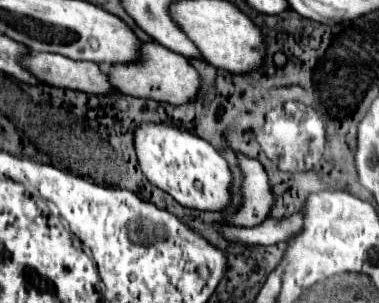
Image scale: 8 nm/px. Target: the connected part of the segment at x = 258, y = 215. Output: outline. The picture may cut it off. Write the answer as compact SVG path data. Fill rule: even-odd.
M238 154L238 162L244 172L244 204L230 218L230 224L250 228L262 224L268 218L274 204L274 196L272 196L268 174L258 160Z

